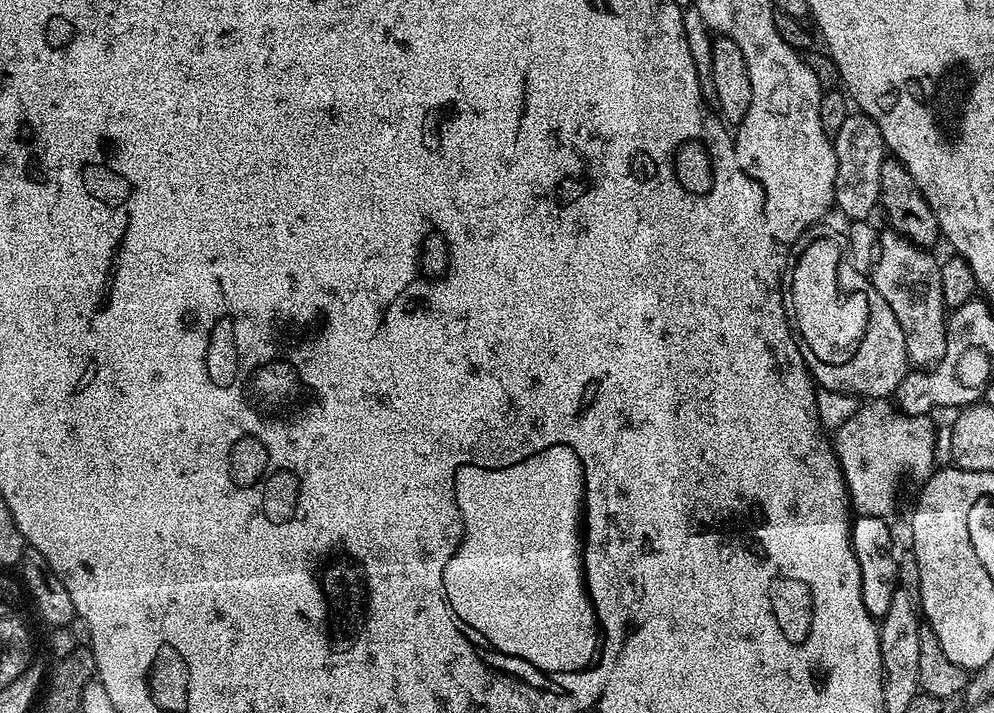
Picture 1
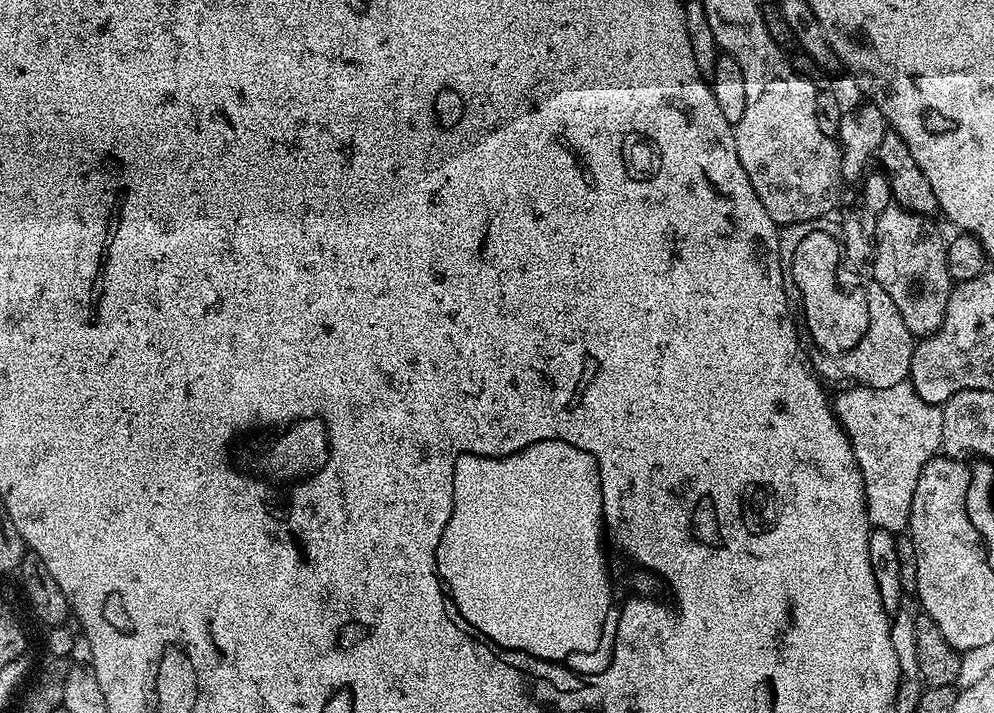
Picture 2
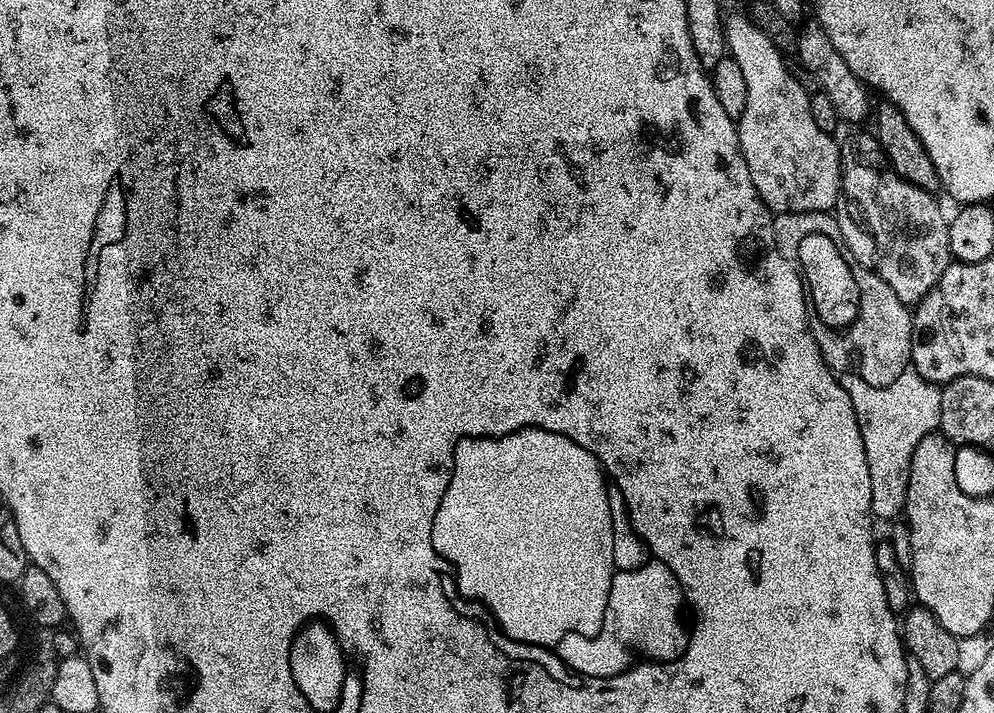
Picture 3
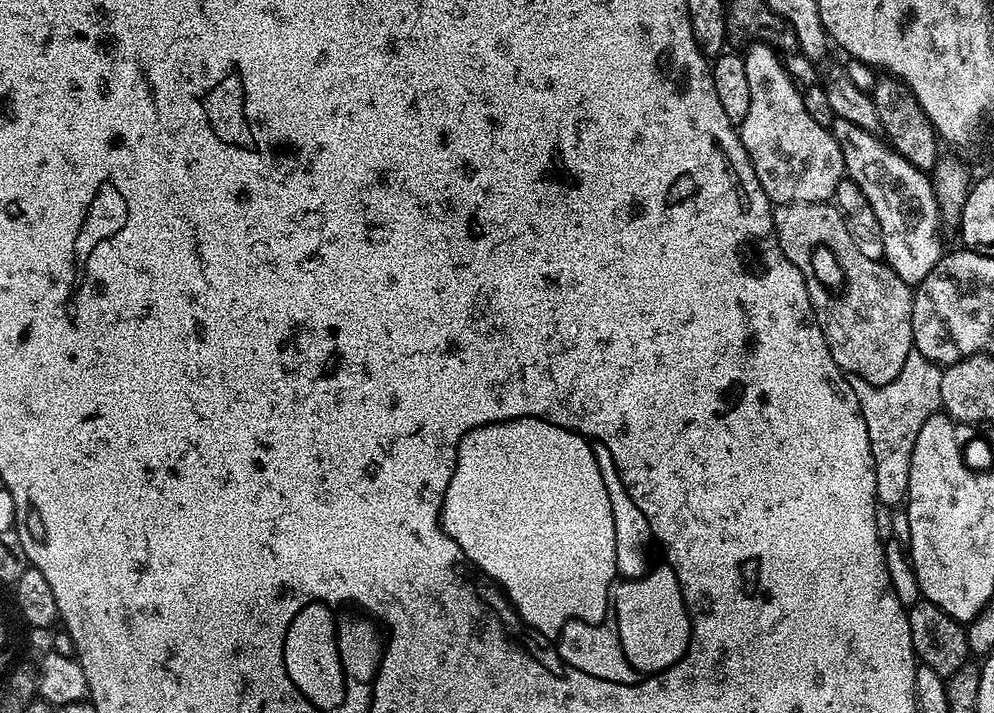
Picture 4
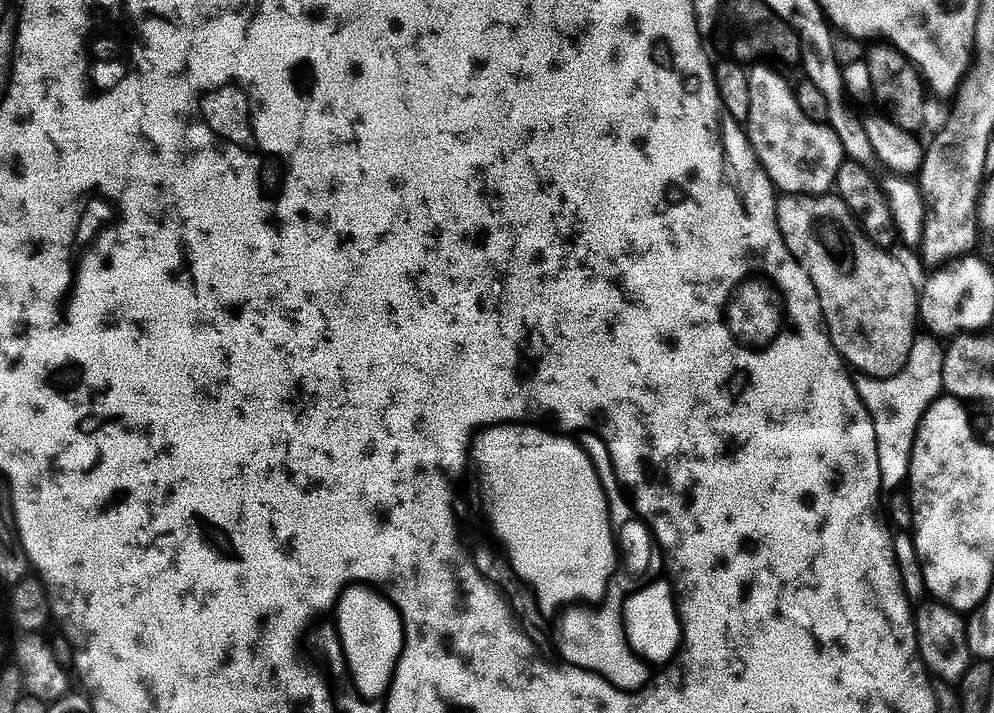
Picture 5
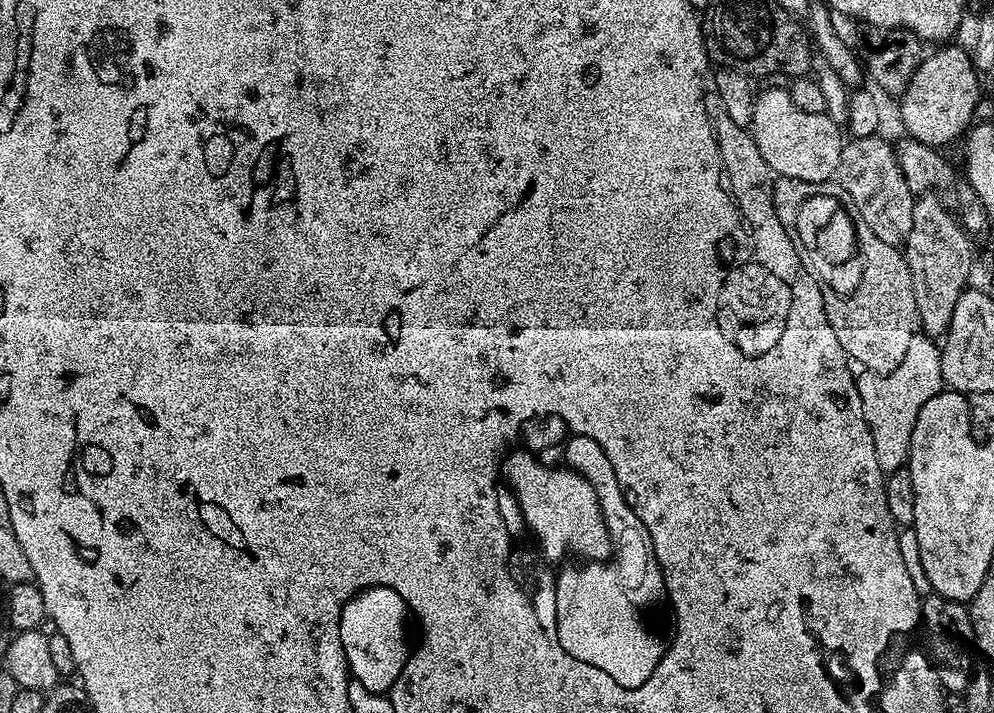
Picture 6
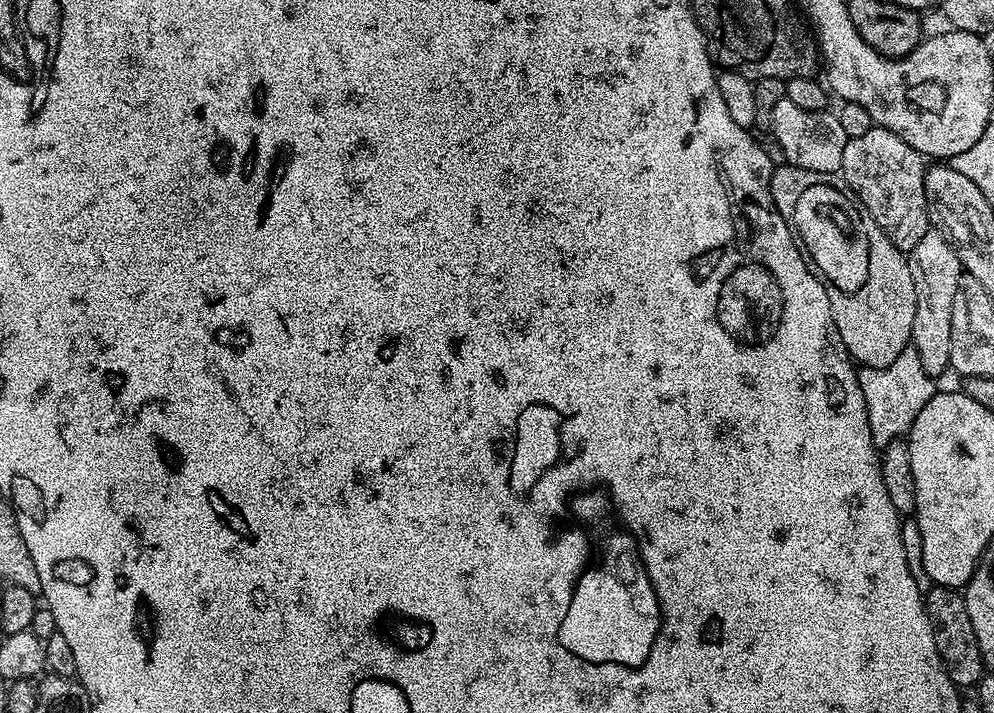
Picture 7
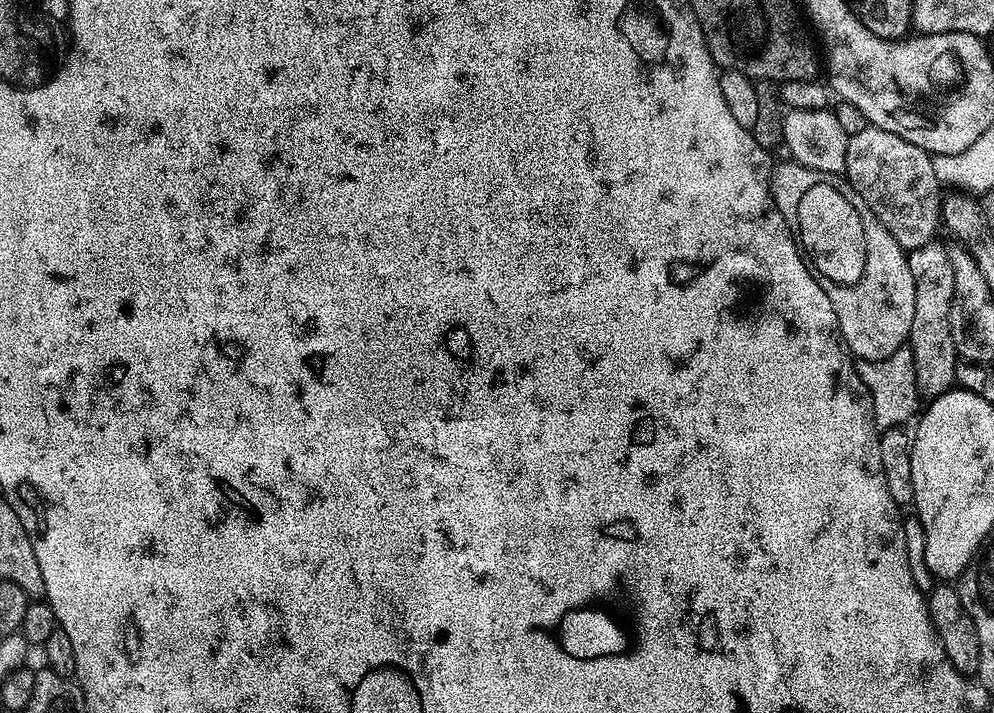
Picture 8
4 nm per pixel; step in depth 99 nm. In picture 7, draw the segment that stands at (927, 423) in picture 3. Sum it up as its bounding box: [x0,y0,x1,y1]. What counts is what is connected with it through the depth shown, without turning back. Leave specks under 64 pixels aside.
[859,346,938,450]

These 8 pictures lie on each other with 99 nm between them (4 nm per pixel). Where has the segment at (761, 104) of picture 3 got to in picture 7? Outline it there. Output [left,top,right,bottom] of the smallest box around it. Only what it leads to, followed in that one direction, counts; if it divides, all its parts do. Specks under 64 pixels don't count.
[772,98,849,173]

